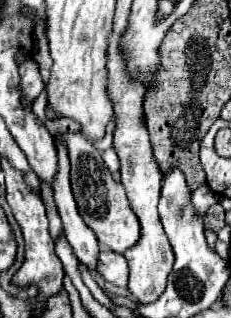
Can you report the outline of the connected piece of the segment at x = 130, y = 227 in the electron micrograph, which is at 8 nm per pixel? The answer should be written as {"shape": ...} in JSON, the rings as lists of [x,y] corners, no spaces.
{"shape":[[[67,132],[59,138],[63,146],[67,148],[69,162],[71,162],[71,188],[73,196],[79,208],[81,218],[85,224],[95,232],[101,246],[107,246],[107,250],[123,254],[125,250],[133,248],[137,240],[141,238],[141,224],[135,216],[135,212],[129,206],[129,200],[125,196],[125,190],[121,184],[117,184],[111,176],[111,172],[105,168],[101,152],[85,142],[85,138],[79,132]]]}

